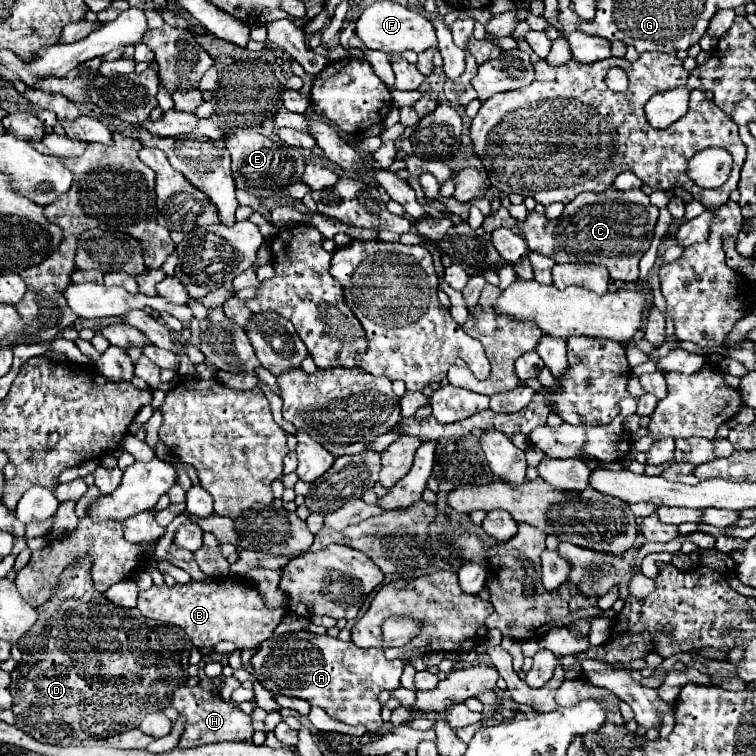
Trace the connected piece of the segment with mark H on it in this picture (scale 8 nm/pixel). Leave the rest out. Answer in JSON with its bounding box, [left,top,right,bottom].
[172,684,254,748]

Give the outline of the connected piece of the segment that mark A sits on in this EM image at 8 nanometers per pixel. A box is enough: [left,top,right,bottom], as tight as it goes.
[252,630,406,732]

